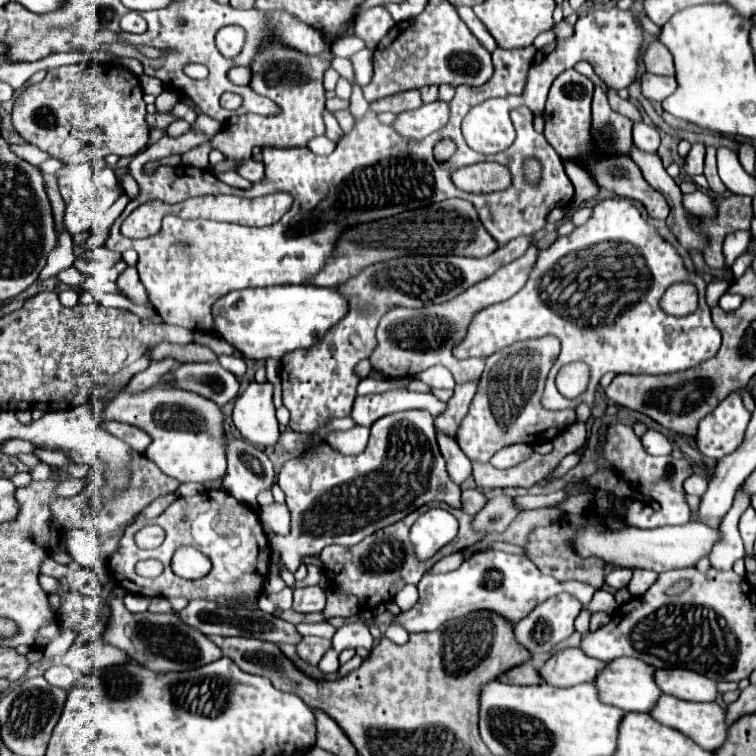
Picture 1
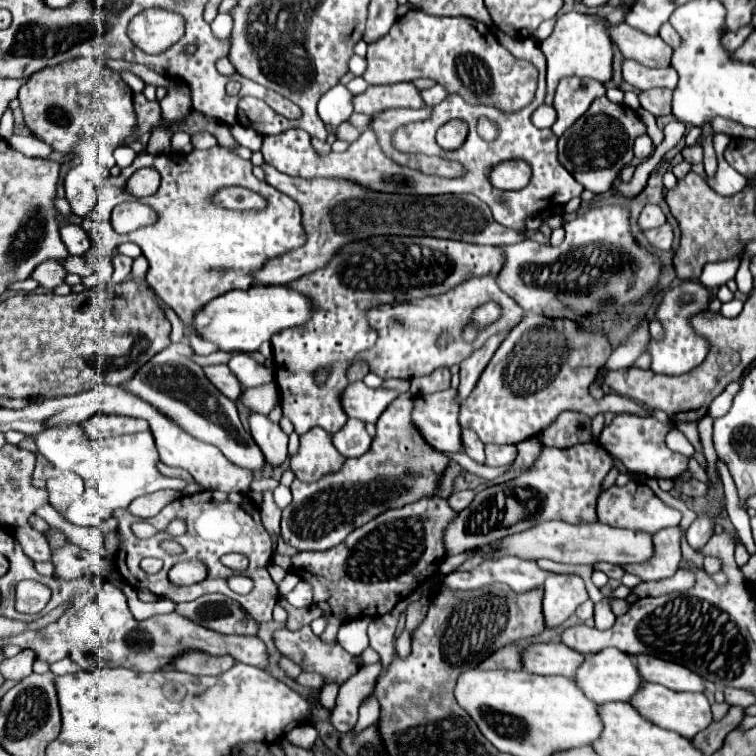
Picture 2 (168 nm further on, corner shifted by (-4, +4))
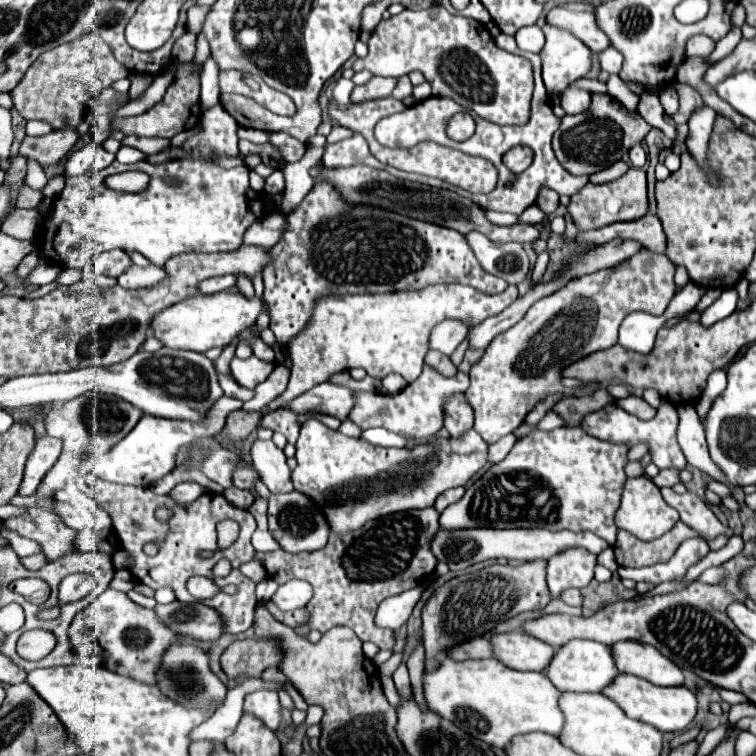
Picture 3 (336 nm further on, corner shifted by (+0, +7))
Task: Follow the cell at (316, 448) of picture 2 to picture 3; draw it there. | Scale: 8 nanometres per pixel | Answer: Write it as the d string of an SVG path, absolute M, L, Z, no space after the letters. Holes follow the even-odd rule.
M308 418L296 442L298 466L292 470L292 482L294 490L306 494L320 508L332 534L348 534L370 520L432 506L444 490L464 486L474 472L488 464L486 450L488 444L474 430L460 438L434 438L412 448L378 448Z

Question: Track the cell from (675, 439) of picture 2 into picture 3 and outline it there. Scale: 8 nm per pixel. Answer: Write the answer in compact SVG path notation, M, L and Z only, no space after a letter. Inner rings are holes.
M680 406L680 424L678 424L678 444L688 460L688 464L696 466L698 470L706 472L710 478L724 482L728 488L734 488L732 484L728 484L724 480L724 476L720 476L720 470L716 468L716 464L712 464L710 456L708 456L708 448L706 448L706 438L704 438L704 428L700 424L700 418L694 410L694 406Z

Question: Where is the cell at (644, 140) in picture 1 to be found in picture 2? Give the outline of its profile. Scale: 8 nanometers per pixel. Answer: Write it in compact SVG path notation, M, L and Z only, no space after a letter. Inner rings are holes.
M646 133L640 135L640 137L636 137L636 143L634 143L634 155L636 155L638 159L646 159L646 157L650 157L652 151L654 151L652 139L650 139Z

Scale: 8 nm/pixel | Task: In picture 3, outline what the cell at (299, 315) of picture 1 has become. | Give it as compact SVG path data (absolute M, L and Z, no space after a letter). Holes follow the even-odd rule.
M236 290L218 292L210 296L198 294L158 312L150 322L150 332L154 338L162 342L162 346L176 348L176 350L206 352L216 346L224 348L232 342L238 342L238 334L256 324L256 318L262 312L262 308L264 306L258 298L248 300Z

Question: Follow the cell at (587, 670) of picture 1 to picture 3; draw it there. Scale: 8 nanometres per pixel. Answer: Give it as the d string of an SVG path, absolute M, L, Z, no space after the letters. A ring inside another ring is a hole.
M518 630L506 634L492 634L490 644L494 658L512 670L542 672L544 664L548 664L548 660L552 660L556 652L556 648Z

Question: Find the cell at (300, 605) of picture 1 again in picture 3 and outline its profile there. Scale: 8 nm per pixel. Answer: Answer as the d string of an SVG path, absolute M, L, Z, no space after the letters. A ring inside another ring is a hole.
M288 580L280 584L272 596L272 602L282 612L292 612L296 608L304 608L312 598L312 586L306 580Z

